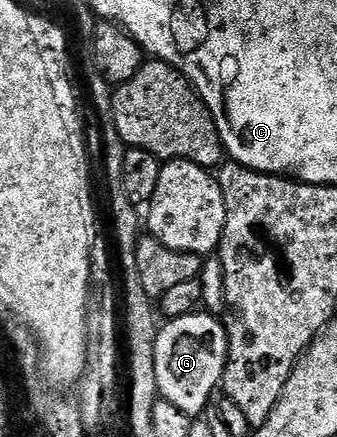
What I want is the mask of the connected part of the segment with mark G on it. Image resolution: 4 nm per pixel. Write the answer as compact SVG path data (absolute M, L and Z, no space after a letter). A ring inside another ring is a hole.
M194 313L168 320L157 332L157 394L160 398L171 401L171 405L175 405L175 409L179 409L184 415L204 416L210 406L209 398L212 397L213 390L222 386L223 363L220 358L217 360L217 327L219 331L219 319L216 314Z

